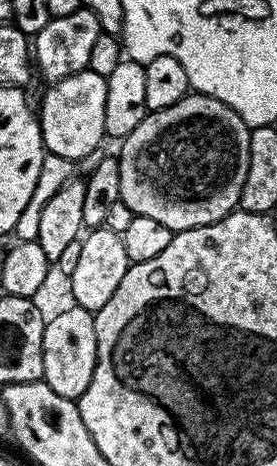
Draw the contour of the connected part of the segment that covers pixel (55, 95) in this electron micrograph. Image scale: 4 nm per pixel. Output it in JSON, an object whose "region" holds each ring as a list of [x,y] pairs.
{"region":[[[89,68],[79,71],[75,75],[67,75],[67,79],[59,79],[48,86],[45,98],[39,105],[39,120],[41,122],[41,134],[43,143],[49,153],[62,156],[63,159],[81,163],[91,155],[91,151],[102,147],[106,140],[105,120],[103,115],[107,112],[107,83],[103,75],[95,75],[95,71]]]}

